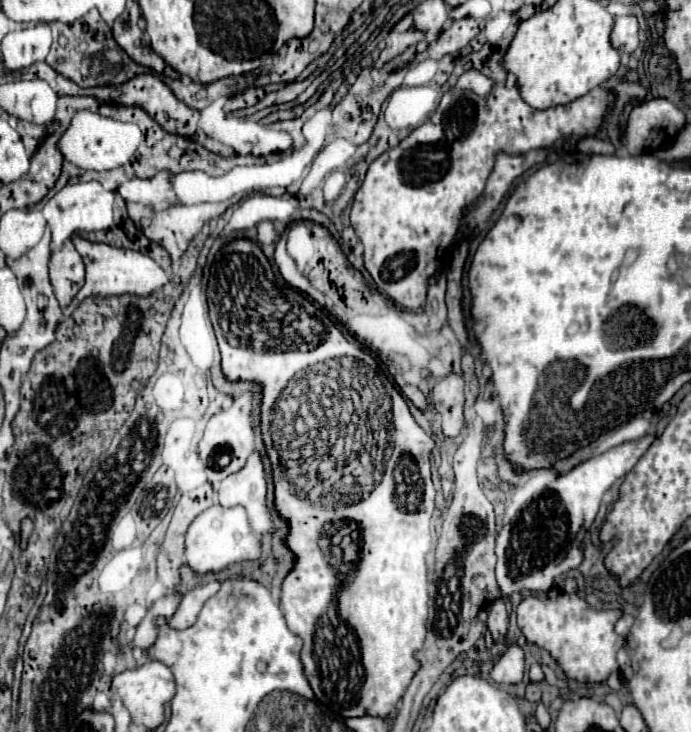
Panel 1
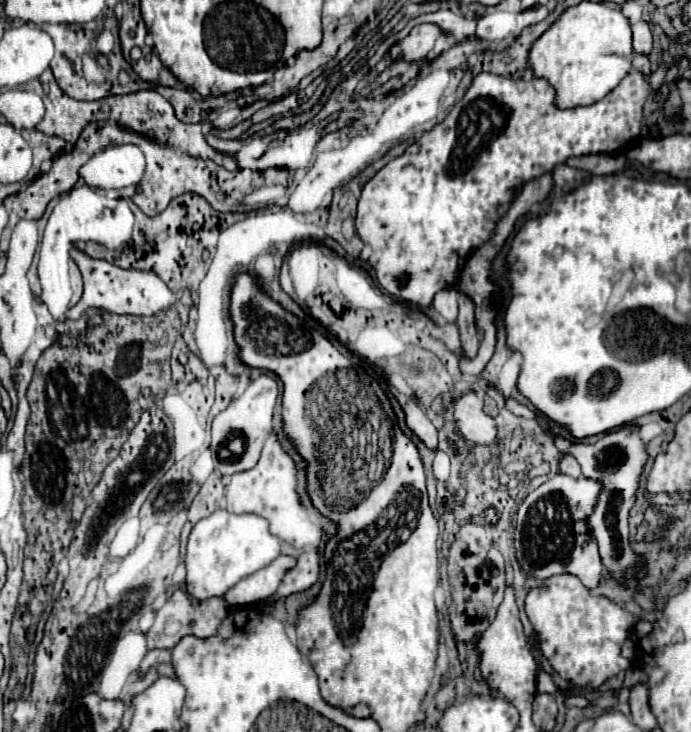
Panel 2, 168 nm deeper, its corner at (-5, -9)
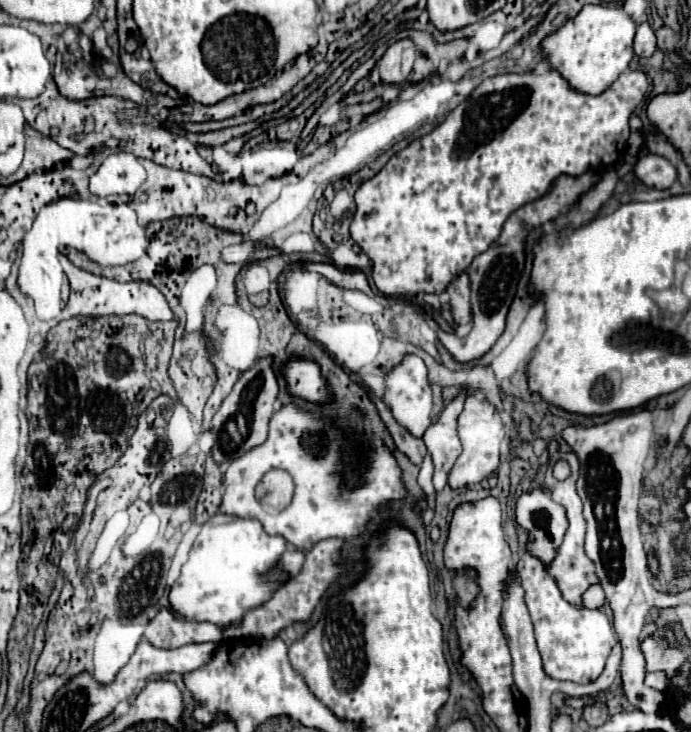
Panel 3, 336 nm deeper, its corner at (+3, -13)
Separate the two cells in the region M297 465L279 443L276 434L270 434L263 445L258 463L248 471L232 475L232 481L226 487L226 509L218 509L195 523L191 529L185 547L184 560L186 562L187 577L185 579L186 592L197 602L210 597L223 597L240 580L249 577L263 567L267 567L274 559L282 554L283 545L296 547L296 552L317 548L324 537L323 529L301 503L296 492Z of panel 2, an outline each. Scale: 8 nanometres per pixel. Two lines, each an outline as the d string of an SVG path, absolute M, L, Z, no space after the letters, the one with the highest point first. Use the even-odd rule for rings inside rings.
M270 434L263 445L258 463L248 471L232 475L226 487L226 509L234 514L259 515L266 519L272 535L281 539L282 545L296 547L296 552L317 548L324 537L323 529L301 503L296 492L297 465L279 443L276 434Z
M218 509L218 511L206 516L205 519L195 523L193 529L191 529L184 556L187 569L186 592L197 602L205 601L205 599L214 596L223 597L226 591L239 583L240 580L274 562L274 559L283 552L280 547L283 548L281 539L270 533L269 524L263 517L252 513L234 514L224 511L224 509Z

